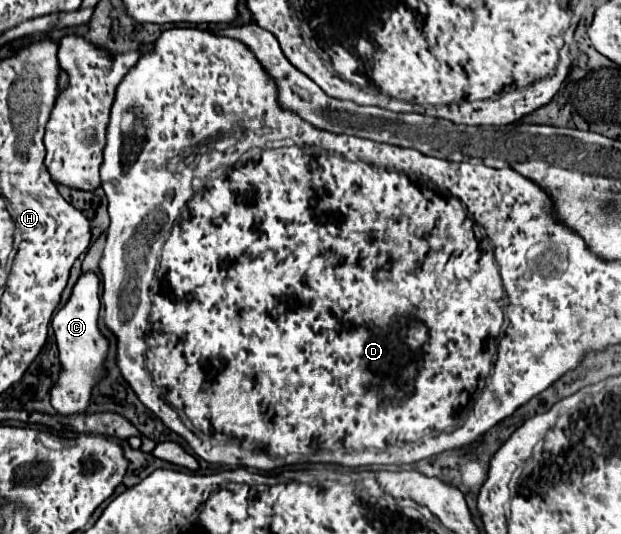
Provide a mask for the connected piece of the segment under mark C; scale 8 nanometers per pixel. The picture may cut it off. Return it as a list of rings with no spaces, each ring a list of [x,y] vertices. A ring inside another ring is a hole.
[[[94,273],[80,275],[78,283],[74,285],[70,301],[56,313],[52,319],[62,373],[58,385],[52,389],[52,405],[60,415],[84,413],[90,401],[92,387],[96,385],[98,377],[104,373],[104,359],[108,353],[108,341],[98,331],[98,313],[100,313],[100,299],[98,299],[100,281]]]

